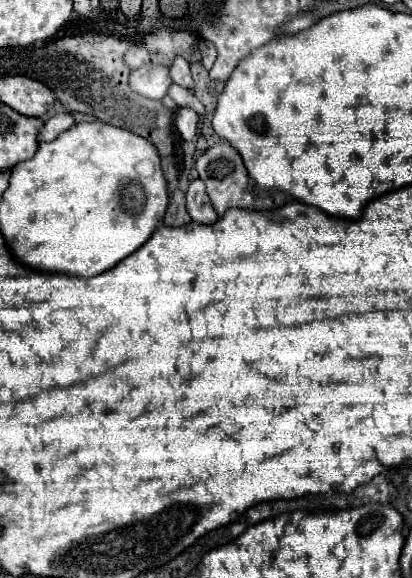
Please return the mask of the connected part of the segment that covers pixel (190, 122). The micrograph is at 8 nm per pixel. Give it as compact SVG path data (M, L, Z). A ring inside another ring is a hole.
M180 107L180 109L176 109L174 125L176 125L180 137L184 141L190 141L196 137L196 131L198 131L198 113L190 107Z

